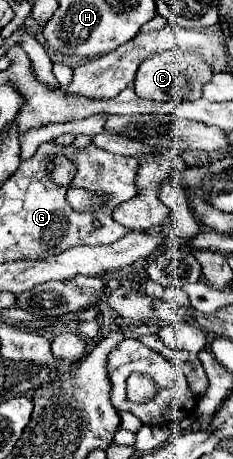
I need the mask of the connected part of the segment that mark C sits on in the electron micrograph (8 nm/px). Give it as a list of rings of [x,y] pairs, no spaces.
[[[163,52],[163,54],[149,56],[141,64],[141,68],[135,76],[135,94],[139,98],[157,100],[157,102],[197,100],[197,98],[201,98],[201,90],[211,80],[211,76],[213,76],[213,70],[207,64],[203,64],[203,60],[199,60],[199,56],[181,54],[181,52]]]

